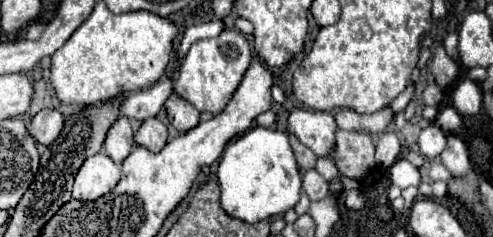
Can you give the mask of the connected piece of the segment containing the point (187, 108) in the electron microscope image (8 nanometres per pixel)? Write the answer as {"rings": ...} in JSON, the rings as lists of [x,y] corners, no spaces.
{"rings":[[[176,92],[170,94],[164,108],[166,108],[170,124],[180,132],[186,132],[188,128],[194,128],[200,122],[200,112],[188,100],[178,96]]]}

